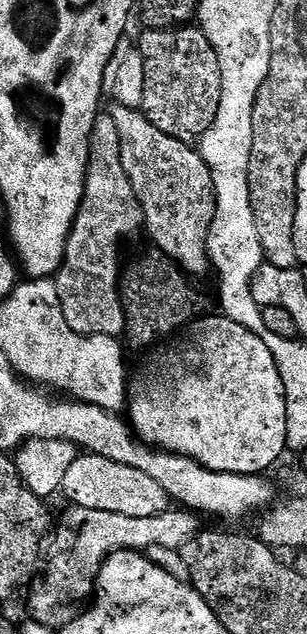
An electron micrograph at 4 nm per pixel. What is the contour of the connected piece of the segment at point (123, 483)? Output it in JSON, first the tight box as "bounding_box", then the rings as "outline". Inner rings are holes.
{"bounding_box":[62,455,173,519],"outline":[[[94,455],[79,456],[83,457],[77,458],[75,462],[72,460],[65,471],[62,492],[67,493],[68,502],[137,519],[149,519],[172,508],[173,502],[165,487],[161,487],[157,479],[145,475],[145,471],[139,471],[137,467],[125,467],[125,463],[113,463],[113,459]]]}

